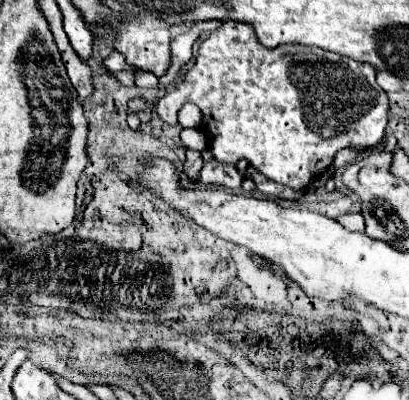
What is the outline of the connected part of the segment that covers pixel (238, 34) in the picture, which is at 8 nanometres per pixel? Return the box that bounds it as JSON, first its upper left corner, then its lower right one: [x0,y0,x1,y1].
[156,19,388,191]

